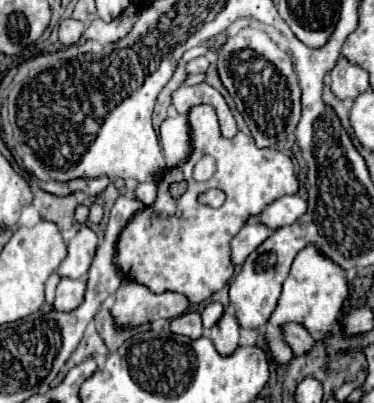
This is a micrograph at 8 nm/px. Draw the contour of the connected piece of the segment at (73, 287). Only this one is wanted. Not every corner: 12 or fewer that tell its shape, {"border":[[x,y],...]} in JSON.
{"border":[[61,279],[55,309],[73,311],[83,303],[85,281]]}

